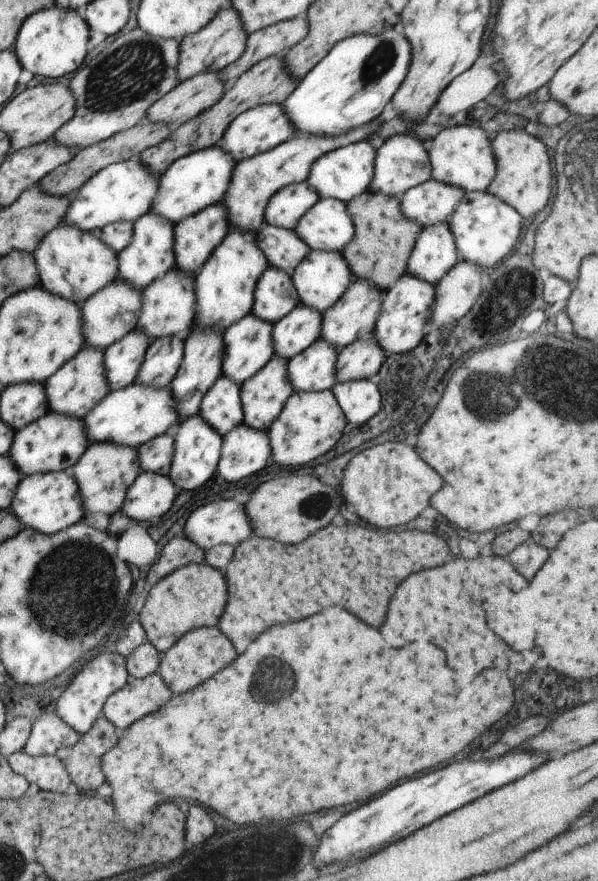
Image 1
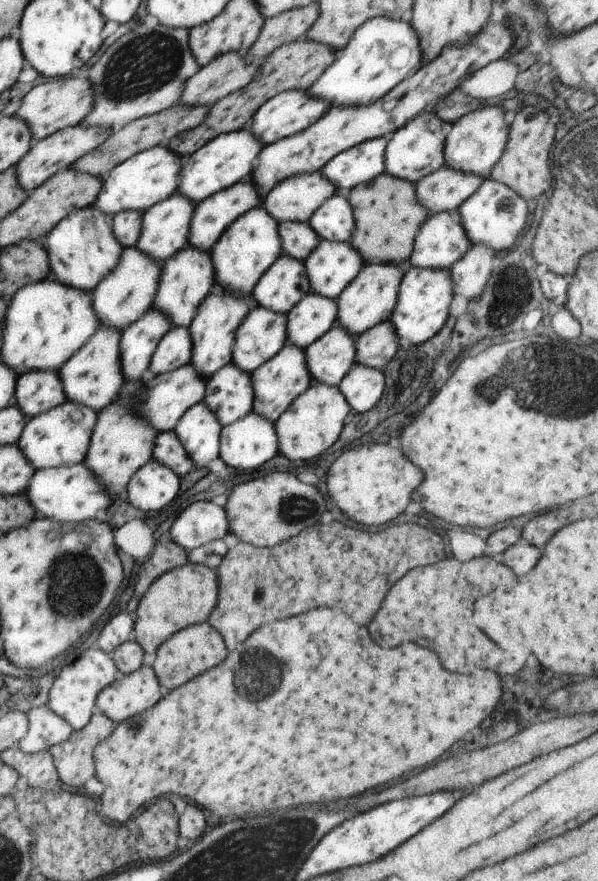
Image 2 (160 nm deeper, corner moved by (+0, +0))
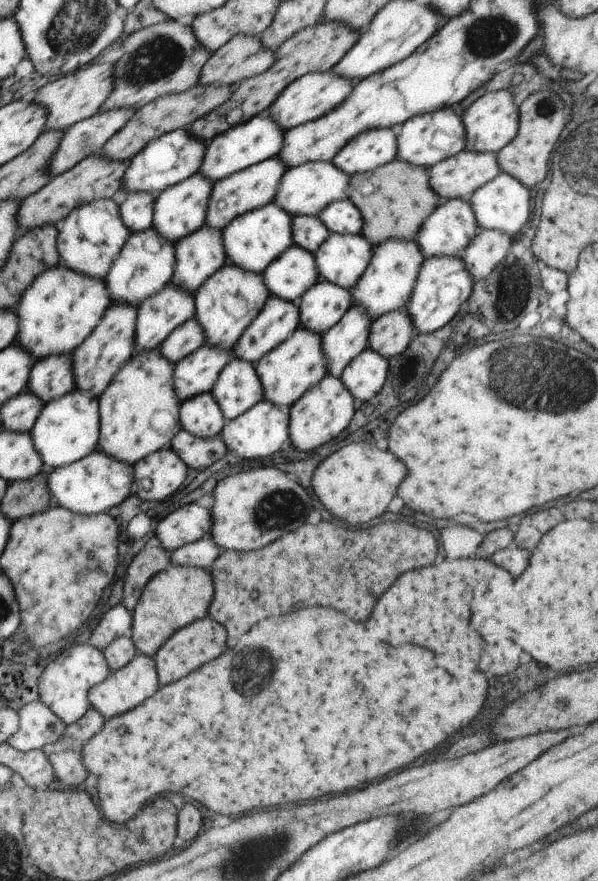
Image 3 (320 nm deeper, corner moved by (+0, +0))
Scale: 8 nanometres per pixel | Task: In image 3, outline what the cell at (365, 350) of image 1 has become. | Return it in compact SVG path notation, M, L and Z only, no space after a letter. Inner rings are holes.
M406 307L380 316L370 326L368 348L378 352L386 360L406 351L418 335Z

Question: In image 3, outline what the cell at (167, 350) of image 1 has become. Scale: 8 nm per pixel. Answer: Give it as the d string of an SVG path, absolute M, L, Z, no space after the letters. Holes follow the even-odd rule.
M192 318L174 328L159 347L159 351L164 356L164 360L170 360L172 364L176 364L186 356L192 355L192 352L196 352L203 345L204 330L200 322Z

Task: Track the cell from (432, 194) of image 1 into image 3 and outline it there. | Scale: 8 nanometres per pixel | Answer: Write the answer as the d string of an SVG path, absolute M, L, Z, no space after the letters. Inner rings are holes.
M461 151L431 167L428 184L442 202L456 198L469 200L478 188L501 174L496 156Z

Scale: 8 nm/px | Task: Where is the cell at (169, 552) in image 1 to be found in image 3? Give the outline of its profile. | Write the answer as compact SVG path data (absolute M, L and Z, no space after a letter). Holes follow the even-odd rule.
M157 540L147 544L134 556L134 560L130 562L130 566L126 570L126 582L122 588L124 593L122 605L132 613L146 584L156 574L170 569L172 565L170 552L161 548Z

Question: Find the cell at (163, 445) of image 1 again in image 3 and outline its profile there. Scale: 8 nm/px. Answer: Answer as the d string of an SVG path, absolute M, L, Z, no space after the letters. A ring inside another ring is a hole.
M181 429L172 438L170 447L172 452L176 452L176 456L180 456L180 460L186 464L186 468L191 468L192 472L198 468L204 469L211 466L227 453L222 433L210 440L202 440Z

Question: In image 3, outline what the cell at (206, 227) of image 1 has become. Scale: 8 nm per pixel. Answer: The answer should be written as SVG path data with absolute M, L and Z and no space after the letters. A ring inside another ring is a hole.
M273 157L220 180L212 188L212 195L208 200L208 209L206 210L205 225L208 228L222 231L238 216L273 202L276 192L278 192L280 178L286 170L284 162L280 158Z

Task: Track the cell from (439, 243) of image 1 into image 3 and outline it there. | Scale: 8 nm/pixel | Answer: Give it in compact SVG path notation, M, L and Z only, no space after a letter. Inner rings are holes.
M469 200L443 201L431 216L424 222L416 236L416 244L422 252L425 259L436 258L436 256L448 256L448 258L458 258L462 256L462 252L468 247L468 244L476 237L480 228L474 218L472 206Z

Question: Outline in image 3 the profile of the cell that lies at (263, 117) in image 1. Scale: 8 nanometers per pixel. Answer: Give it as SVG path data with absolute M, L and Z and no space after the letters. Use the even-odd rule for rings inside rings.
M328 70L328 72L312 72L302 76L295 82L292 82L267 109L266 114L270 115L272 122L276 122L284 131L291 130L302 124L317 120L328 114L344 103L348 96L352 95L355 88L348 78L336 76L336 72Z

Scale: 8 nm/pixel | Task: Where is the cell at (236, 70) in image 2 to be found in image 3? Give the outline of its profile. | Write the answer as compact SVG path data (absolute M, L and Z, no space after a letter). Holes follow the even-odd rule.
M234 36L212 54L208 63L200 70L197 84L235 87L242 81L269 70L276 60L274 54L272 50L262 48L259 38Z

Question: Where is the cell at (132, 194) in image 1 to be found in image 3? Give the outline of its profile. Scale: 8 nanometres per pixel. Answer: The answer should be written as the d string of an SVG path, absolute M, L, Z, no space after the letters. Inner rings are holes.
M176 130L160 136L158 139L149 143L137 156L134 156L124 172L121 190L125 193L148 192L157 196L171 186L194 176L200 170L200 164L204 160L204 150L206 143L194 136L190 136L186 130Z

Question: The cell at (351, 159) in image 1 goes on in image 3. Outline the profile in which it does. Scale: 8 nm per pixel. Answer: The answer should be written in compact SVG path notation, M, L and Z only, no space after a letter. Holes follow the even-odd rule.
M372 128L353 137L331 162L348 176L371 173L396 159L396 136L395 128Z

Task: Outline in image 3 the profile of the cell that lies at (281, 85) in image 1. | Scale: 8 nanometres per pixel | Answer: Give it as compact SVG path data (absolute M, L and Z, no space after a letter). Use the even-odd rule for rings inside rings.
M322 18L317 24L304 28L288 38L274 54L276 60L269 70L248 78L233 88L232 95L224 104L212 110L207 116L196 120L188 134L208 144L212 139L240 123L265 114L270 104L282 94L292 82L312 72L328 72L342 60L342 56L356 44L359 32L340 22L326 22Z

